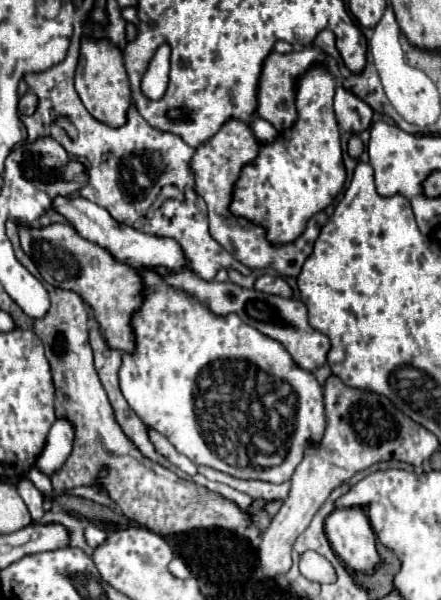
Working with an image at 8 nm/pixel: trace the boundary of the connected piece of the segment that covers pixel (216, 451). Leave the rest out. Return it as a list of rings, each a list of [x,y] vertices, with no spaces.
[[[165,267],[137,269],[143,279],[143,303],[131,315],[135,351],[123,353],[119,387],[129,407],[141,421],[163,433],[169,443],[195,465],[205,465],[237,479],[261,479],[269,483],[289,481],[303,459],[307,439],[319,441],[325,429],[323,389],[317,379],[295,365],[287,349],[243,323],[239,315],[215,315],[207,305],[183,289],[165,283],[171,271]]]

